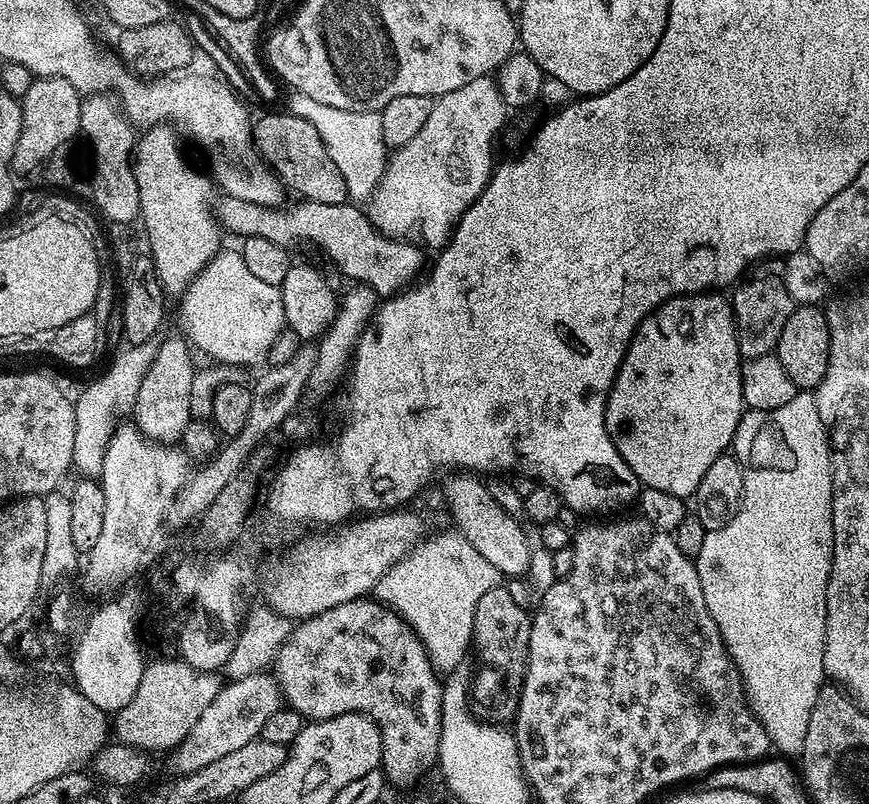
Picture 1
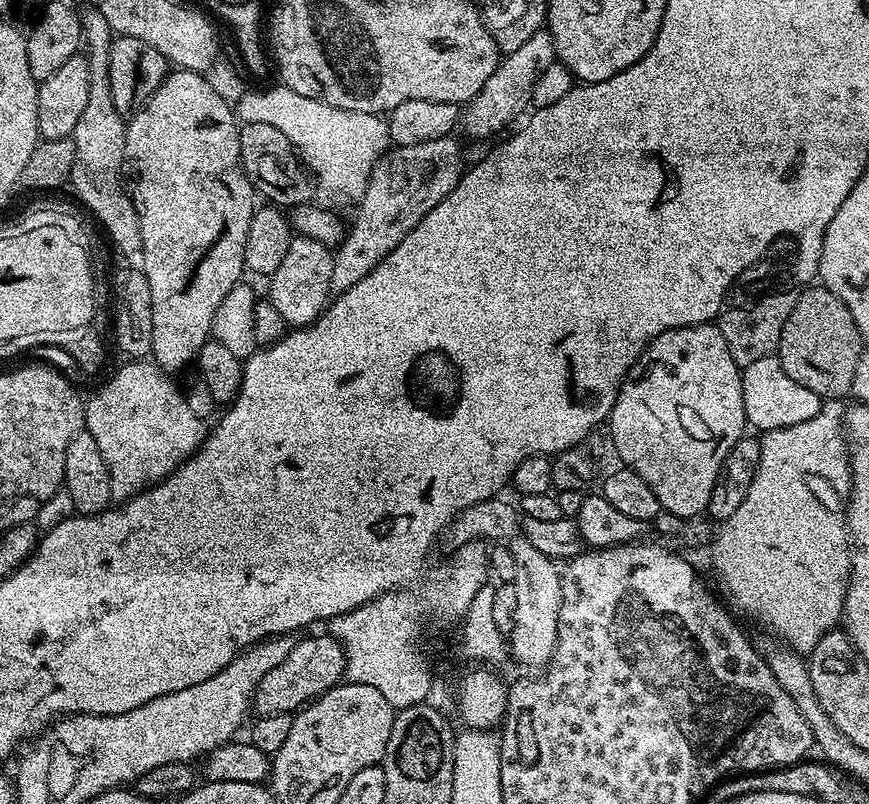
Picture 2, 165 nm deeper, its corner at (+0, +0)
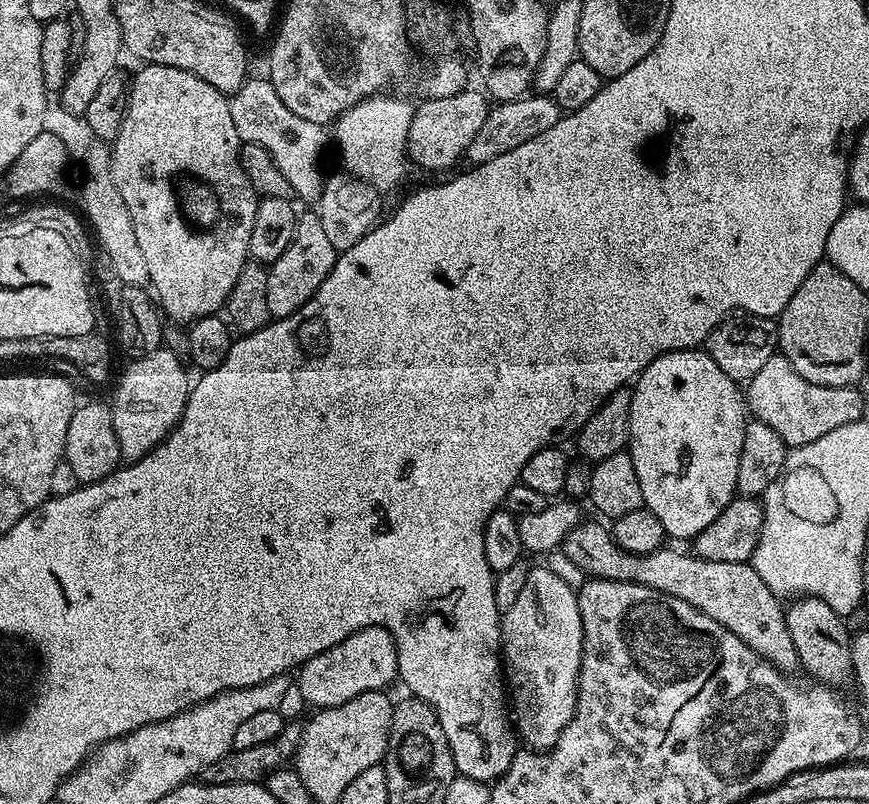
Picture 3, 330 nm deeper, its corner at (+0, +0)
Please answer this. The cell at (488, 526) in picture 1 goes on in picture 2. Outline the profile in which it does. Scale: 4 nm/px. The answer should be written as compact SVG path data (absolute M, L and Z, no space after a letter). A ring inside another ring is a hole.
M516 538L510 544L517 574L514 581L518 594L518 606L514 606L514 622L510 626L510 635L506 643L511 659L517 660L524 668L540 670L547 665L556 645L558 626L558 606L562 606L561 569L557 561L541 554L535 546L530 546L523 538Z

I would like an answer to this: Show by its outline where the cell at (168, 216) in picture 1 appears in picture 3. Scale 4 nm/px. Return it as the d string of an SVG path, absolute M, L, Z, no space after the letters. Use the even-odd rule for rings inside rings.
M144 64L136 77L131 77L122 130L110 148L114 186L130 210L135 237L149 270L147 283L163 315L177 326L191 326L204 316L217 315L227 305L238 274L250 260L250 230L254 230L258 197L240 165L242 141L234 130L228 101L225 93L186 70Z

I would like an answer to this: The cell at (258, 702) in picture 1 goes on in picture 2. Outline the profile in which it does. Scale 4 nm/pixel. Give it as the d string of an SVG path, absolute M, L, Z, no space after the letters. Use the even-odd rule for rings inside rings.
M321 634L321 636L308 636L297 639L294 650L270 670L258 682L256 694L252 698L252 708L256 716L269 716L279 712L295 713L305 704L329 692L331 688L341 683L346 676L346 655L344 647L332 636Z

